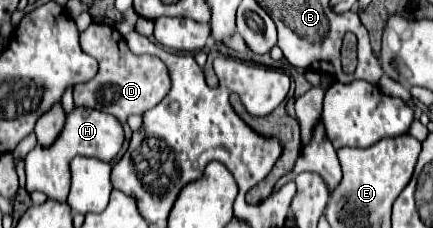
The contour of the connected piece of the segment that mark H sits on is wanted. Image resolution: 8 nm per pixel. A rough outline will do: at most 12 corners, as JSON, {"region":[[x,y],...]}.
{"region":[[73,108],[51,146],[25,156],[27,192],[65,202],[75,156],[111,162],[123,128]]}

